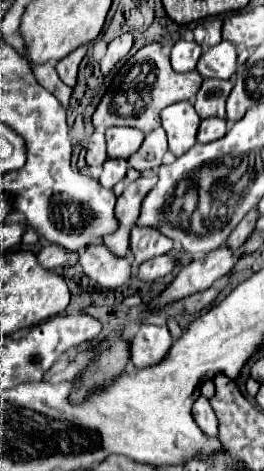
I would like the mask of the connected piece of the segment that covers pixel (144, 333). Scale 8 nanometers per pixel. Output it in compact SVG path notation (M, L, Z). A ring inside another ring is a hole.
M141 325L131 343L131 363L137 369L153 367L169 355L173 339L165 325Z

